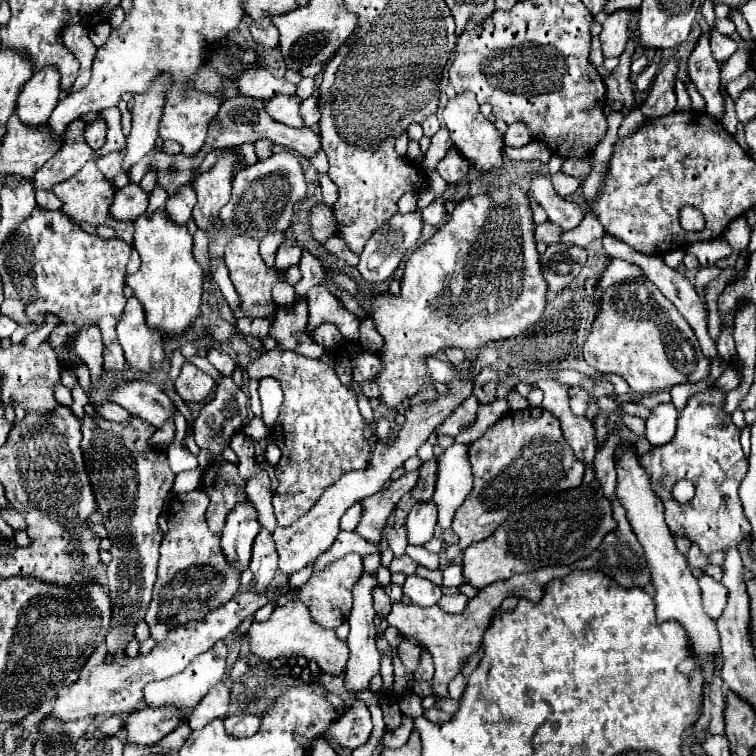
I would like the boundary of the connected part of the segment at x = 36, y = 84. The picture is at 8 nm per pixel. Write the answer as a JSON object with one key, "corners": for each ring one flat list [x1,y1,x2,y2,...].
{"corners":[[41,69,25,83,17,97,17,117,29,127,39,127,49,119,49,113,59,103,59,73,57,69]]}

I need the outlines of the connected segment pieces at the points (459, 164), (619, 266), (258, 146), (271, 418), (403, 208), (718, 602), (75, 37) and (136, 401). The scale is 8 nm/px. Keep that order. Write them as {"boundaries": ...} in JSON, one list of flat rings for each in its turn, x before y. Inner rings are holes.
{"boundaries":[[[453,147,437,165,437,173,445,179,447,185,453,185,453,183,459,183,461,179,465,179,467,171,469,171,469,165,465,165,465,161,461,161,461,155]],[[609,259,605,271,601,273,601,277,595,285,595,291,607,291,611,285,633,279,633,277,639,277,639,275,643,275,643,273,637,265,621,261,621,259]],[[267,139,255,141,255,155,259,161,265,157,271,157,273,155,273,141,267,141]],[[265,377,259,381,259,397,263,405,263,421,267,427,271,427,279,415,279,407,283,403,283,389,277,379]],[[407,191,407,193,399,199,397,207,399,207,399,213,415,211,415,209,417,209,417,191]],[[703,575,699,579,699,587,701,587,701,595,703,595,703,603,705,603,705,613,713,620,723,613,725,609,725,601,727,601,727,589,723,587,720,581,711,579,709,575]],[[71,25,69,29,65,29,63,43,77,57,77,61,81,63,79,77,75,79,73,87,69,89,69,93,73,93,73,91,83,89,89,83,89,79,91,79,91,65,93,65,93,57,97,53,97,47,91,43,91,39,87,35,87,29,81,27,81,25]],[[145,381,123,383,111,395,111,401,157,429,161,429,165,421,175,417,173,401,159,387]]]}

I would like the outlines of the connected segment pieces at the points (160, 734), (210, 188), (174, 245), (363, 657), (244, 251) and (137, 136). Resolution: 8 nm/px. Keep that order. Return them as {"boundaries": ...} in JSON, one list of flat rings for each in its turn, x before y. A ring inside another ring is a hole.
{"boundaries":[[[141,709,123,719,125,741,133,745,155,745,177,727,173,709]],[[227,149,219,155,217,165,211,171,201,173,193,183,193,189,197,193,193,221,201,231,205,231,209,241,215,239,219,231,217,227,219,211,231,197,231,173,235,163,237,163,237,155,233,153,233,149]],[[163,207,155,211,153,217,141,215,135,223,135,237,133,237,133,247,137,249,139,257,141,257,141,267,135,275,127,277,127,285,135,291,135,297,141,301,143,309,145,309,145,323,151,329,157,329,159,333,177,339,179,335,183,335,193,321,197,321,201,317,201,297,203,297,203,269,201,265,193,259,191,255,191,245,193,239,187,233,187,227,181,225,173,225,167,217]],[[363,573,361,581,355,585,353,589,353,609,351,609,351,615,349,615,349,625,351,625,351,631,349,631,349,637,347,637,347,643,349,643,349,661,347,661,347,669,345,669,345,689,349,693,359,693,359,691,365,691,369,689,369,681,379,673,379,663,381,663,381,653,377,651,375,647,375,637,377,637,377,631,375,631,375,623,373,623,373,617,375,617,375,609,373,609,373,599,371,599,371,589,377,585,377,579,375,575,371,573]],[[233,237,225,247,225,265,229,269,229,277,235,285,235,289,241,295,241,305,235,311,235,317,269,317,275,311,275,305,271,301,271,289,279,281,279,275,275,269,269,269,261,257,259,257,259,241,251,237]],[[159,77,153,83,153,89,145,95,135,95,135,103,131,109,131,117,133,117,133,129,131,133,125,137,125,151,123,151,123,171,129,171,137,161,141,161,153,147,157,141,157,125,159,125,159,117,161,117,161,109,163,109,163,87,167,85,167,77]]]}

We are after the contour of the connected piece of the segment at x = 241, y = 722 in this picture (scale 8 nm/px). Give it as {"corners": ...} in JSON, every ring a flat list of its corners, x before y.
{"corners":[[231,715,225,719,225,731,231,737,251,737,261,725,261,719,255,715]]}

